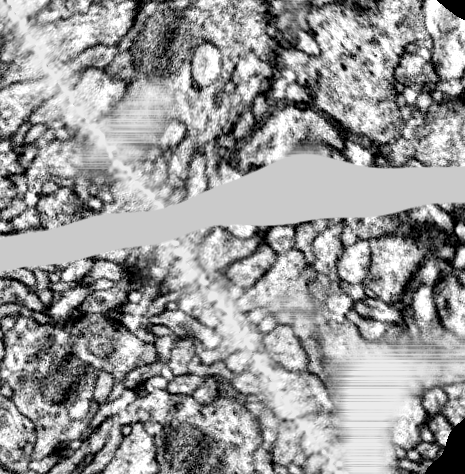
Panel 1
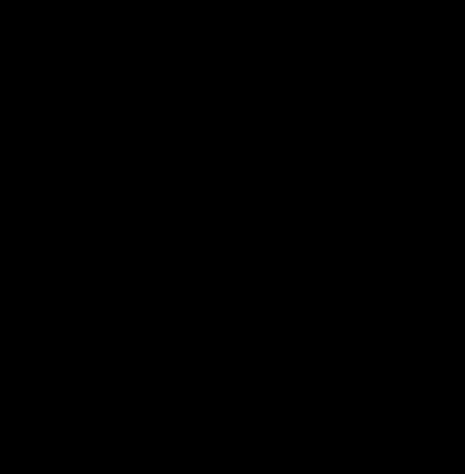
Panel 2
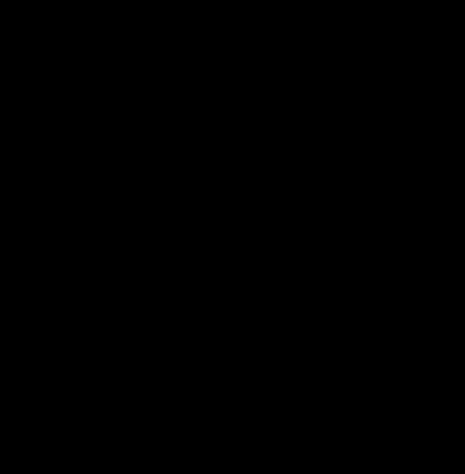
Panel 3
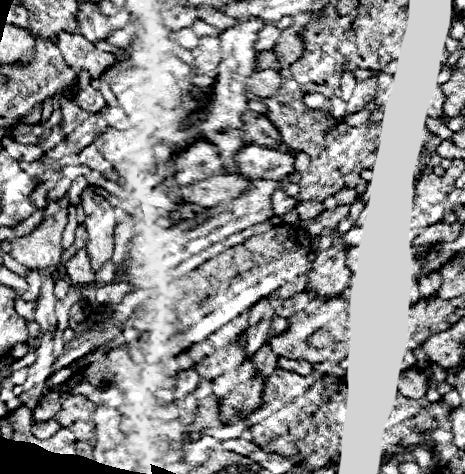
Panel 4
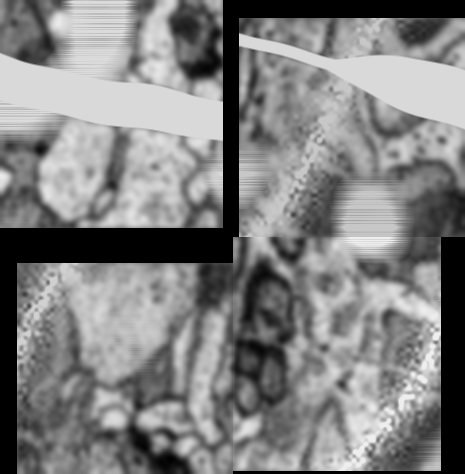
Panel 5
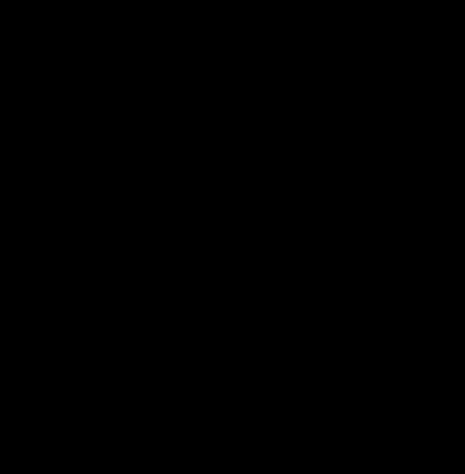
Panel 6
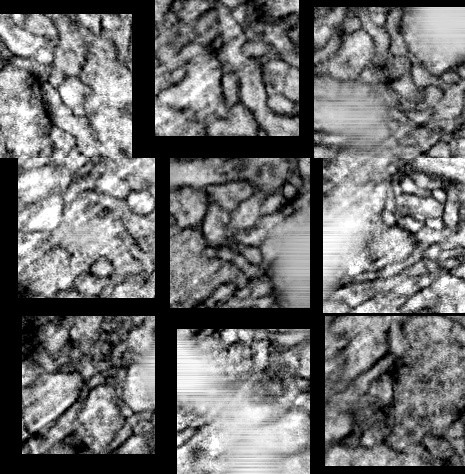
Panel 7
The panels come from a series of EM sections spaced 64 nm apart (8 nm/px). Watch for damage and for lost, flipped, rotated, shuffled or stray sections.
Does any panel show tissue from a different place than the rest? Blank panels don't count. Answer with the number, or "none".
5

